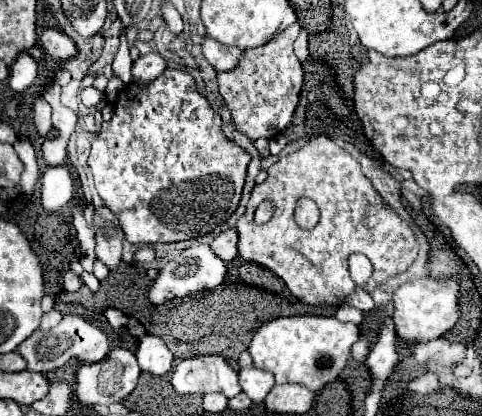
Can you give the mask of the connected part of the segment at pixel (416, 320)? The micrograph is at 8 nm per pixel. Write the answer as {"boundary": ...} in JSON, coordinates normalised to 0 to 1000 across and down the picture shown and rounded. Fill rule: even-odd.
{"boundary":[[[871,666],[834,680],[813,709],[813,728],[817,728],[813,767],[826,810],[838,820],[896,820],[917,810],[946,781],[954,762],[954,714],[959,714],[954,685],[942,671],[905,675],[896,666]]]}

